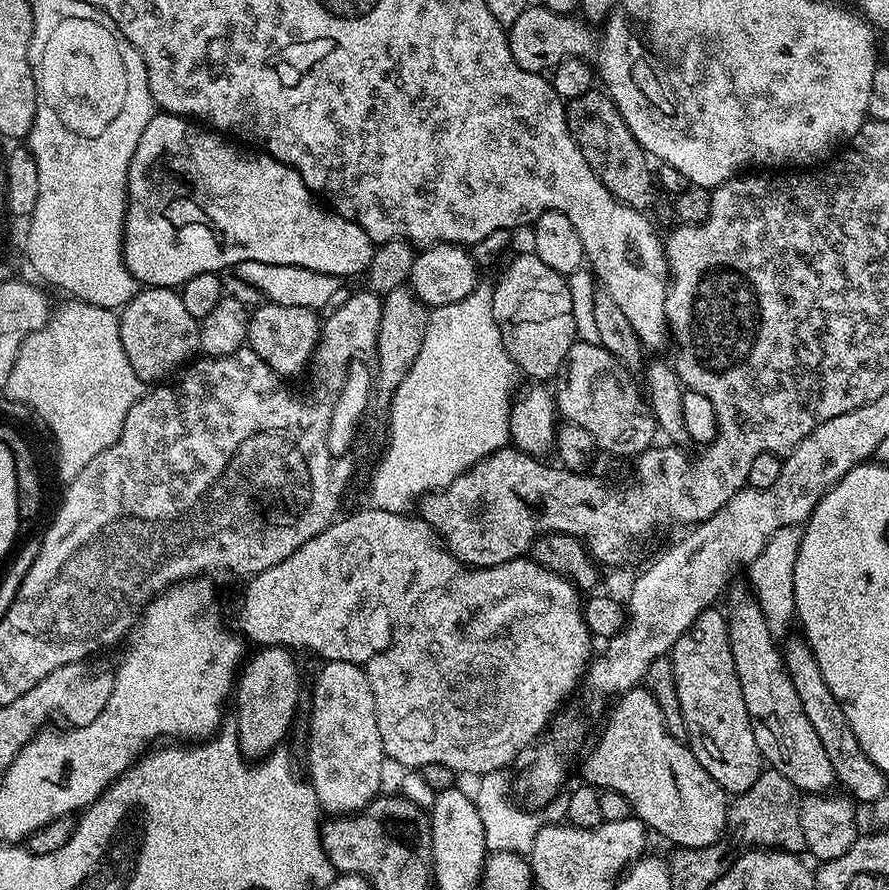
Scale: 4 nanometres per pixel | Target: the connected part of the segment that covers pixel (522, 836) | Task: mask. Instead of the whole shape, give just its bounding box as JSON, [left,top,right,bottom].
[474,771,570,855]

